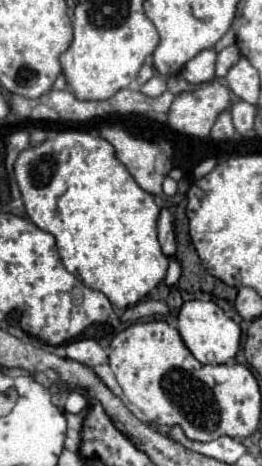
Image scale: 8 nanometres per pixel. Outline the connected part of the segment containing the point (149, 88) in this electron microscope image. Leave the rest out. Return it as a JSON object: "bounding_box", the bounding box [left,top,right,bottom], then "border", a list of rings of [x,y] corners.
{"bounding_box":[141,75,167,97],"border":[[[155,75],[151,81],[147,81],[147,83],[141,87],[141,91],[143,91],[145,95],[149,95],[149,97],[159,97],[161,93],[167,91],[167,83],[165,83],[165,79],[161,79],[159,75]]]}

